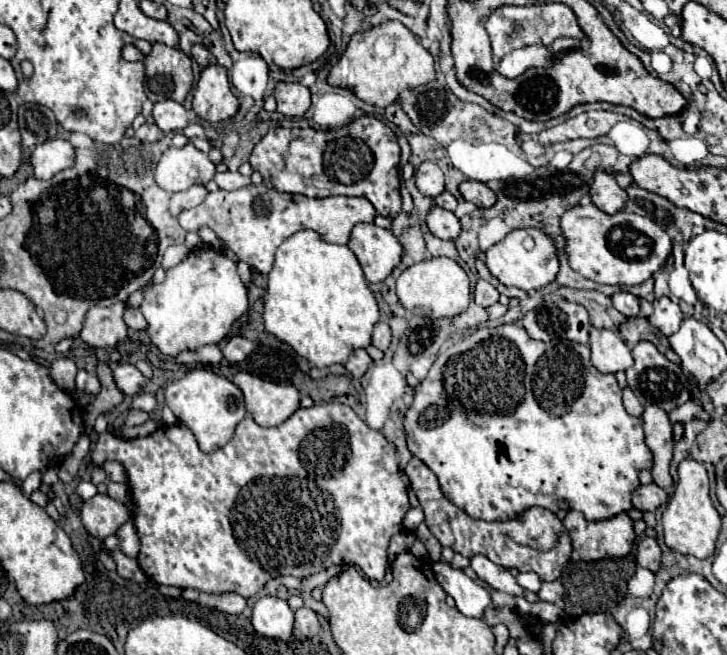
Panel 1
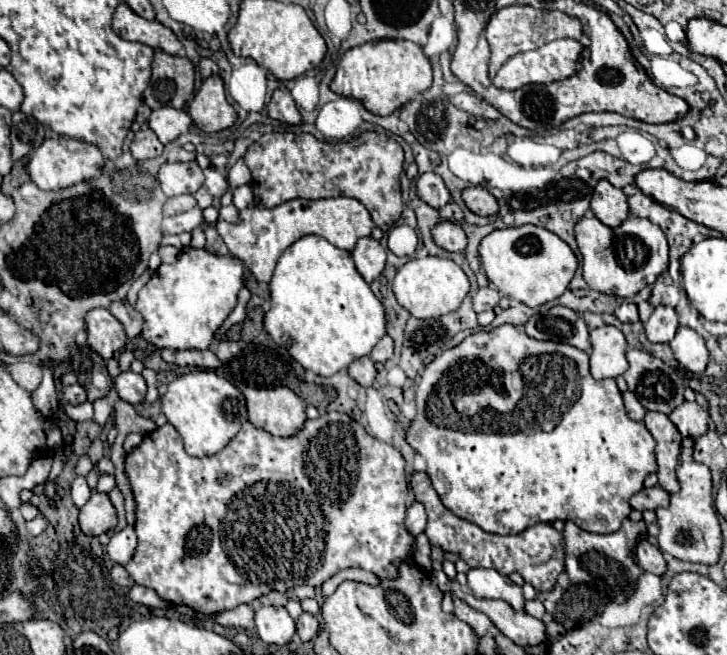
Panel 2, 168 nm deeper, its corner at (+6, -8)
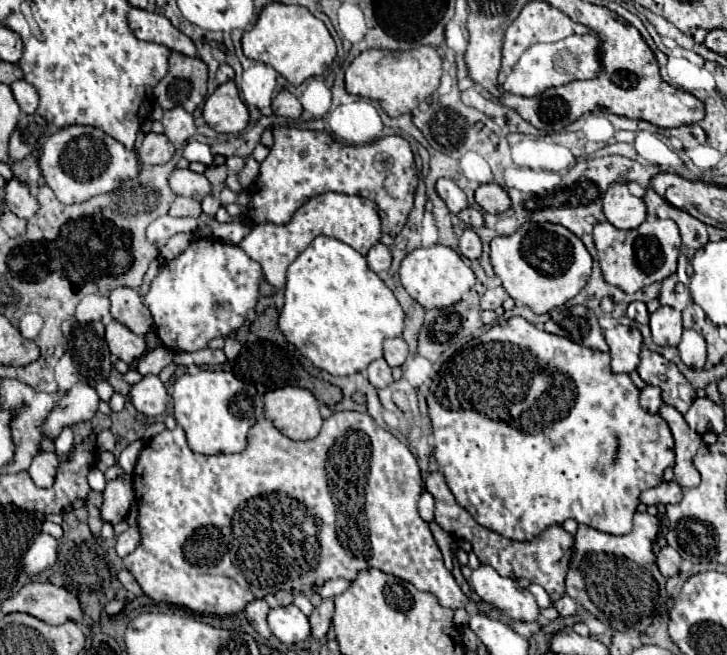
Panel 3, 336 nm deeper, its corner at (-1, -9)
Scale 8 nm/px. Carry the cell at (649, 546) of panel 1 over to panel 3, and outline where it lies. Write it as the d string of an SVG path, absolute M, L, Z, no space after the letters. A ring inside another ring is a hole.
M663 547L657 555L657 565L659 565L659 571L665 575L665 577L673 577L679 573L679 567L681 567L681 555L673 549L673 547Z

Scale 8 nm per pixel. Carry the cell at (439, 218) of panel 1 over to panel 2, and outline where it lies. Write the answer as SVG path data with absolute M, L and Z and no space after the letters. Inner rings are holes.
M440 220L432 228L432 238L434 242L448 250L448 252L462 252L466 248L466 234L458 224L452 224L448 220Z

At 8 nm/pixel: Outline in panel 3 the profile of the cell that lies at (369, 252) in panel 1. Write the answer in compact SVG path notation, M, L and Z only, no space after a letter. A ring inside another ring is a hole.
M377 243L367 253L367 263L375 273L383 273L391 267L391 251L383 243Z

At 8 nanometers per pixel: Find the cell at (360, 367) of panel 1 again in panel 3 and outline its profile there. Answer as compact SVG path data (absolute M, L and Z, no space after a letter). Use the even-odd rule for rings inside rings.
M377 359L367 367L367 379L373 387L387 387L389 383L393 383L393 375L391 375L391 367L385 363L385 359Z

